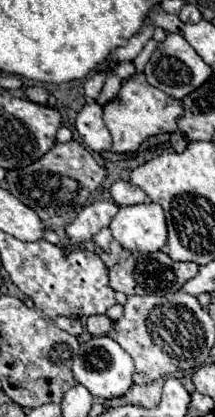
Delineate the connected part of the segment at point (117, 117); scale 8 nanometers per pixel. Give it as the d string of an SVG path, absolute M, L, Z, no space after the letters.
M144 74L128 80L118 96L104 106L104 122L112 134L112 152L134 152L148 138L162 132L174 132L176 120L182 116L182 102L168 96L166 92L150 86Z

